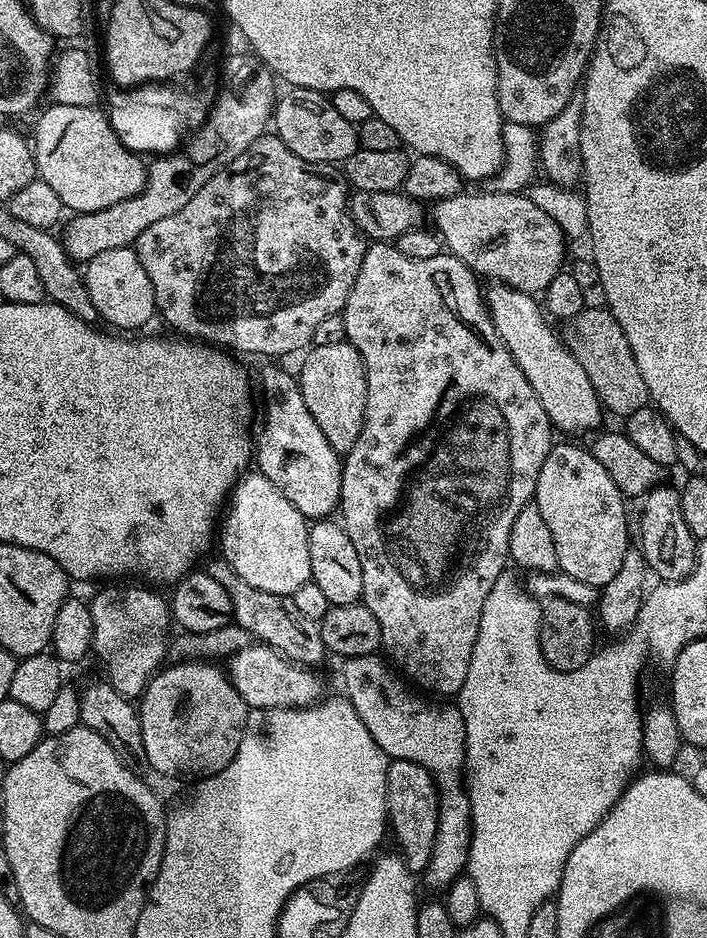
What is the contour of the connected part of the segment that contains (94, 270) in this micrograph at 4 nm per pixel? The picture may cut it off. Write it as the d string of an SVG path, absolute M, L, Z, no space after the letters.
M135 247L119 248L118 250L102 250L102 254L98 254L83 265L82 275L86 290L90 294L90 302L94 302L94 310L96 311L97 317L101 321L104 319L106 323L113 324L113 326L108 325L113 329L140 328L143 324L150 323L152 316L154 320L154 317L157 315L154 286L150 282L148 275L146 275L146 270L142 267L142 262L138 258Z

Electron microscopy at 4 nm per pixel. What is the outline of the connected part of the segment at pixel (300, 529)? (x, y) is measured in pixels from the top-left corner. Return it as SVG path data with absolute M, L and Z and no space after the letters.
M252 470L236 481L230 493L230 503L218 532L218 544L220 540L223 559L243 581L267 593L292 597L298 586L312 579L309 527L309 521L286 502L278 486L259 470Z

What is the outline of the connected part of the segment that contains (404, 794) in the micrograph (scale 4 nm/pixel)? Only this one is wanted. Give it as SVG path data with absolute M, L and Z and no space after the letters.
M392 760L386 774L386 798L390 832L396 835L399 855L404 857L404 864L413 874L423 873L434 850L434 834L438 830L440 797L436 783L422 766L405 760Z

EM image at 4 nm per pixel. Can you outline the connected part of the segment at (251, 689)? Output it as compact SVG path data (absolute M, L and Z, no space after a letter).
M254 642L227 657L226 664L228 681L252 710L309 708L325 695L324 684L315 667L297 664L268 644Z

